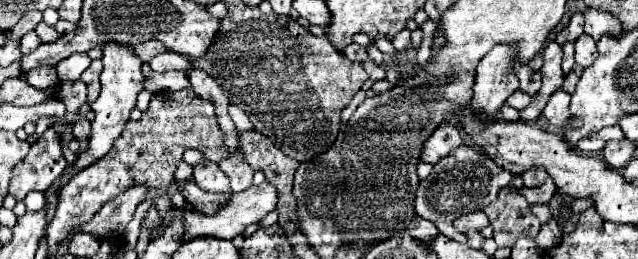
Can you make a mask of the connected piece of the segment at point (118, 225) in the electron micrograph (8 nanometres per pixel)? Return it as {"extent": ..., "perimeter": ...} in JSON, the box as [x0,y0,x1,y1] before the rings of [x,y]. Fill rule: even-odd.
{"extent":[78,187,148,239],"perimeter":[[[130,187],[130,191],[120,193],[112,201],[108,201],[88,223],[80,225],[78,231],[86,231],[98,239],[106,237],[120,237],[124,233],[124,227],[134,217],[134,211],[138,203],[146,199],[148,187]]]}

